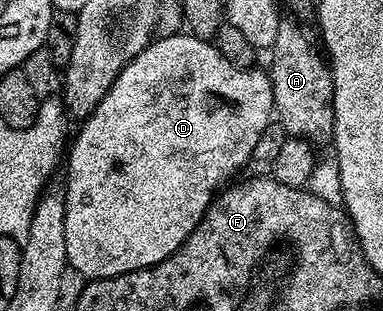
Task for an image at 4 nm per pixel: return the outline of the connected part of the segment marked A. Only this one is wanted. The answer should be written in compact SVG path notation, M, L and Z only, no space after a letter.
M291 17L284 18L277 29L277 41L269 49L269 74L275 98L274 114L288 136L306 139L312 145L330 144L335 138L335 79L331 75L328 60L321 54L320 44L311 40L306 29L308 28L302 22Z

